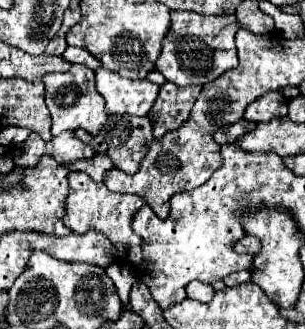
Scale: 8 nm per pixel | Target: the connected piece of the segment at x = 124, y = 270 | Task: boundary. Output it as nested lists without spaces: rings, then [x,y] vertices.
[[[112,264],[112,268],[106,268],[106,274],[112,278],[112,282],[114,282],[114,286],[116,286],[118,294],[120,294],[122,306],[124,306],[128,312],[132,312],[128,294],[130,294],[132,284],[136,282],[136,278],[134,278],[134,274],[130,272],[130,268],[128,268],[128,266],[116,266],[116,264]]]

